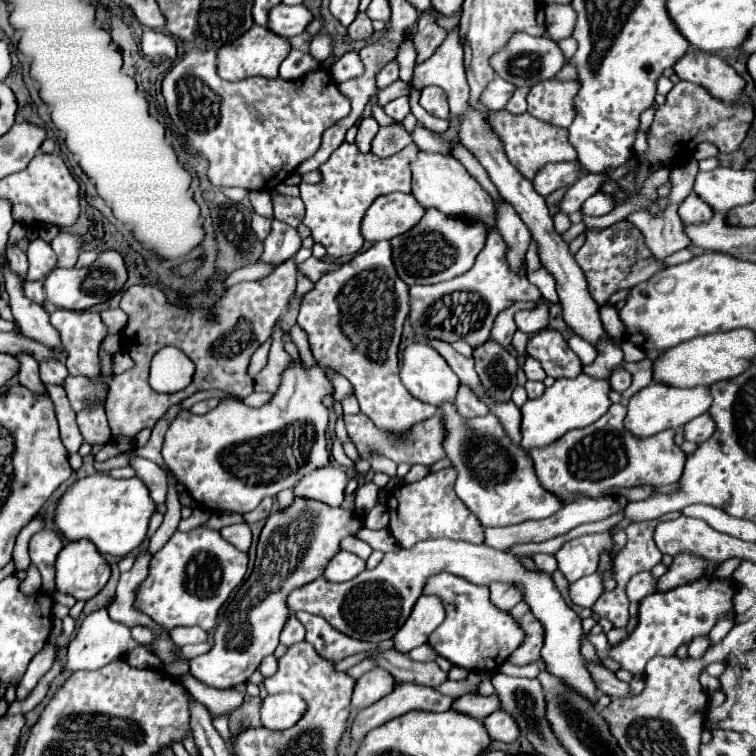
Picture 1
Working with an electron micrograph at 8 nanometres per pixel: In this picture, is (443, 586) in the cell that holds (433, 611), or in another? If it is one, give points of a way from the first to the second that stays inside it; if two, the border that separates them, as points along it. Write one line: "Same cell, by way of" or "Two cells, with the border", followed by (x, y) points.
Two cells, with the border (423, 593), (440, 596), (445, 608), (444, 622), (430, 634), (427, 643)

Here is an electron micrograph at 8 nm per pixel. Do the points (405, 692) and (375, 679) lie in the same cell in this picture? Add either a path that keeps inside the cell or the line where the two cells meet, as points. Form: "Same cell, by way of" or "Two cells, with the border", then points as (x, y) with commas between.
Two cells, with the border (357, 711), (368, 708), (369, 705), (381, 700), (384, 696), (388, 696), (390, 692), (395, 690), (397, 683)

